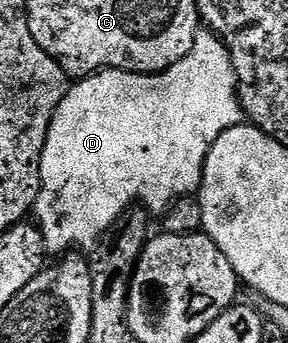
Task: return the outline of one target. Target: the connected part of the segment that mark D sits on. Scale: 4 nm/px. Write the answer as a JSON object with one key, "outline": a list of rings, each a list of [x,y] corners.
{"outline":[[[210,30],[199,31],[193,42],[193,50],[189,50],[189,54],[185,54],[185,58],[181,58],[181,62],[177,62],[172,68],[166,68],[164,72],[136,74],[104,70],[72,83],[67,89],[61,106],[57,106],[57,110],[53,114],[53,122],[49,126],[49,134],[41,154],[41,190],[33,209],[33,216],[36,216],[34,219],[37,221],[39,231],[43,234],[43,241],[48,253],[71,254],[76,250],[83,250],[79,248],[94,249],[103,239],[103,235],[117,222],[117,218],[121,218],[121,214],[136,202],[152,213],[163,214],[183,196],[198,193],[209,150],[217,142],[217,138],[221,138],[221,134],[225,134],[227,128],[242,124],[244,120],[245,113],[243,105],[239,101],[239,89],[235,82],[235,71],[233,62],[227,53],[227,46]]]}

